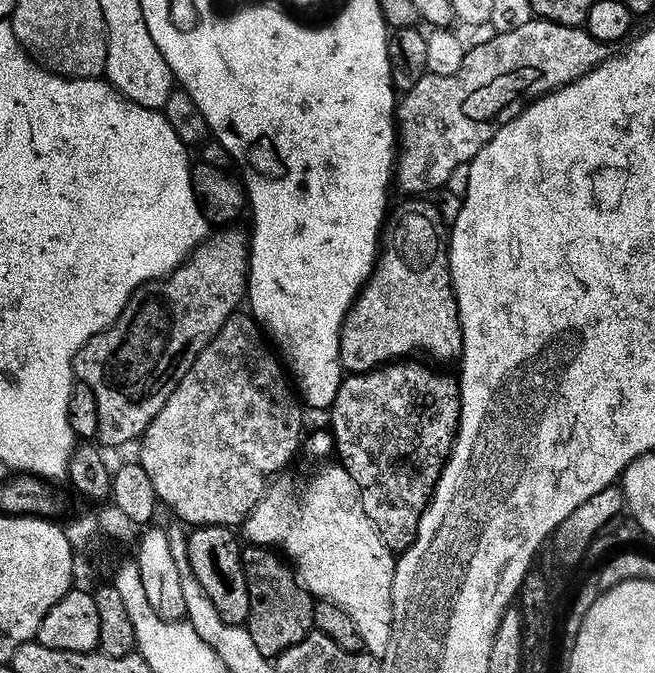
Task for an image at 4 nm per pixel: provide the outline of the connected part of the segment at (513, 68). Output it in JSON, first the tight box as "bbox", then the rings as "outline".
{"bbox":[394,18,610,194],"outline":[[[533,18],[518,30],[498,32],[496,36],[473,44],[462,58],[462,66],[454,74],[434,74],[426,71],[403,93],[394,109],[398,125],[398,151],[394,161],[394,184],[404,194],[428,194],[431,188],[440,188],[456,171],[473,160],[478,150],[497,127],[519,114],[526,102],[531,102],[565,84],[572,84],[587,72],[598,67],[610,55],[609,45],[601,44],[583,27],[571,28],[558,22]]]}

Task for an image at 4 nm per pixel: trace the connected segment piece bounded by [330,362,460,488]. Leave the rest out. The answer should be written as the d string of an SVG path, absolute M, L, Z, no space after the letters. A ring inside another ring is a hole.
M389 362L371 372L341 379L330 409L330 432L335 440L352 440L352 436L360 440L360 436L372 436L372 432L388 436L392 428L404 428L404 488L412 484L412 472L428 472L424 460L441 463L456 438L460 421L457 381L408 363L412 362ZM348 428L352 428L352 436L348 436Z

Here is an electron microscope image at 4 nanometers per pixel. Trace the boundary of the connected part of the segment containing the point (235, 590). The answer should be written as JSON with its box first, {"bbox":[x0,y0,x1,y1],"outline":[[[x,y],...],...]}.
{"bbox":[187,524,250,624],"outline":[[[219,524],[196,526],[187,533],[188,572],[202,586],[206,598],[210,598],[210,606],[218,610],[218,614],[231,624],[244,624],[250,614],[250,594],[247,590],[247,578],[244,577],[240,562],[241,542],[236,541],[236,532],[231,527]]]}

